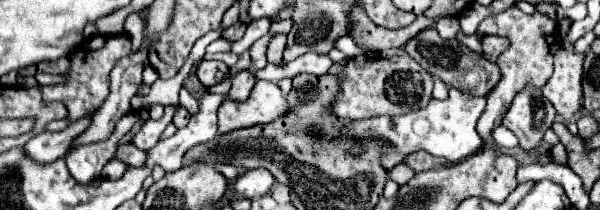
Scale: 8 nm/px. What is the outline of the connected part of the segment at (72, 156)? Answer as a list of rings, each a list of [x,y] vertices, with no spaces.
[[[130,112],[128,116],[120,118],[112,136],[104,142],[88,144],[88,146],[78,146],[66,154],[66,166],[72,174],[72,178],[80,184],[92,182],[96,176],[100,176],[104,164],[114,156],[118,142],[122,140],[124,134],[132,130],[132,126],[140,120],[136,112]]]

